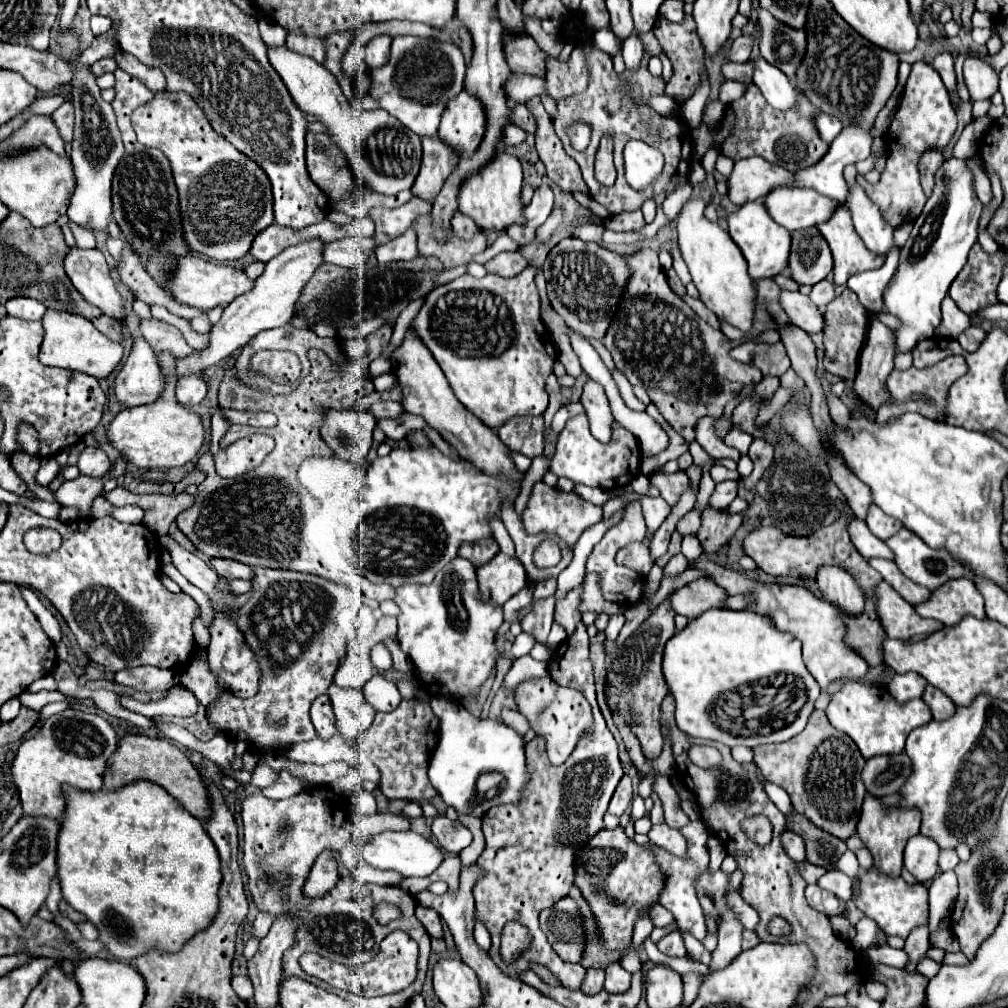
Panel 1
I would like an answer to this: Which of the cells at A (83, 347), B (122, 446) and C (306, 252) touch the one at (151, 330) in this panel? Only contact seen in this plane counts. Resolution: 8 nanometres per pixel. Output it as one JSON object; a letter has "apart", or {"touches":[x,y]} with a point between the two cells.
{"A":"apart","B":{"touches":[168,352]},"C":{"touches":[187,356]}}

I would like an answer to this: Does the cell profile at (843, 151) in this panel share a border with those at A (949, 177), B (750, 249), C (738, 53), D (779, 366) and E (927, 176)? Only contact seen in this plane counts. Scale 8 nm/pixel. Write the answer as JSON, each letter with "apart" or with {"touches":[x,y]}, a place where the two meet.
{"A":"apart","B":"apart","C":"apart","D":"apart","E":"apart"}

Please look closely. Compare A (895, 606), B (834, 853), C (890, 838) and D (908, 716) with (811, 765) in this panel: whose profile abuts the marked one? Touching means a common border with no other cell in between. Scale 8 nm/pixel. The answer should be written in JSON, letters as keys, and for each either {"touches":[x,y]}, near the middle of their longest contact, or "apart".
{"A":"apart","B":{"touches":[818,827]},"C":{"touches":[859,814]},"D":{"touches":[845,733]}}

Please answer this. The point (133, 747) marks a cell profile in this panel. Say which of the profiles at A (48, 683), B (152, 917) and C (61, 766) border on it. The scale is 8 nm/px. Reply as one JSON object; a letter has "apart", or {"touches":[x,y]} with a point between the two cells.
{"A":"apart","B":{"touches":[163,789]},"C":{"touches":[106,764]}}

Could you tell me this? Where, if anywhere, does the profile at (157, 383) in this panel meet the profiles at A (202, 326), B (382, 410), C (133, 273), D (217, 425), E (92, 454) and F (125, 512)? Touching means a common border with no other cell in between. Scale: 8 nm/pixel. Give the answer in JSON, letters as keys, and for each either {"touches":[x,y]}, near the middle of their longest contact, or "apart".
{"A":"apart","B":"apart","C":"apart","D":"apart","E":"apart","F":"apart"}

